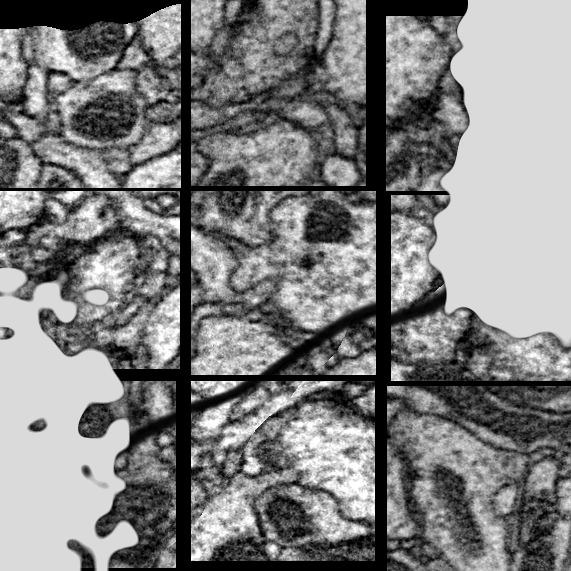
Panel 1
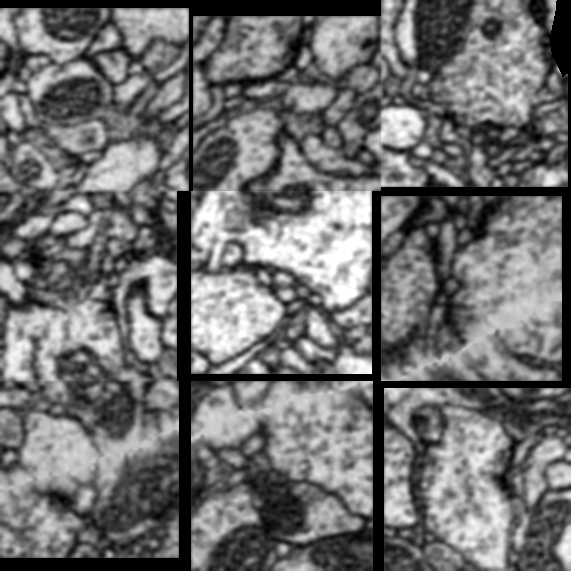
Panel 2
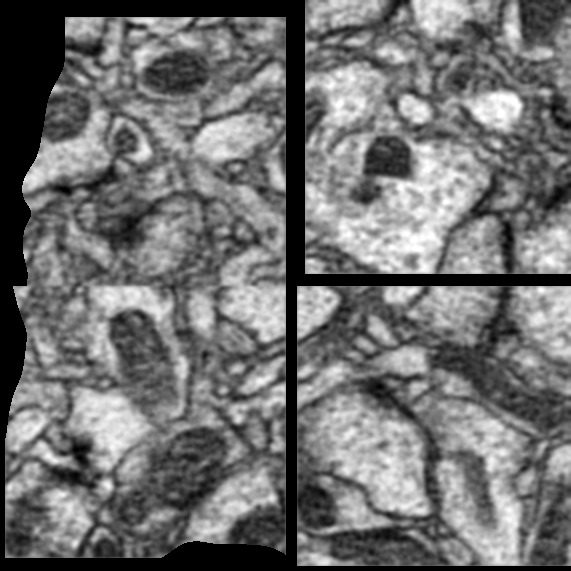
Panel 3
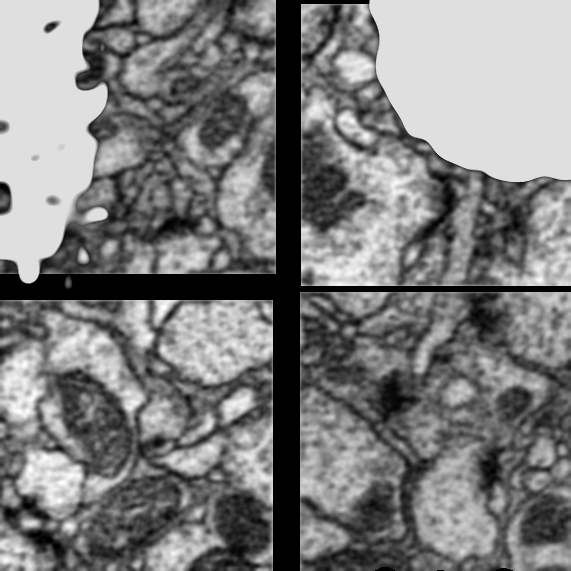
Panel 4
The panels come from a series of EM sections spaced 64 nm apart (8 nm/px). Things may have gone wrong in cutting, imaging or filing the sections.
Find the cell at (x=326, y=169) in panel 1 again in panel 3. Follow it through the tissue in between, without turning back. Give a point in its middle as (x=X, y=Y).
(x=417, y=111)

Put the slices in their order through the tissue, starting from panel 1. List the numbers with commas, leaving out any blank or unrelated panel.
1, 3, 2, 4

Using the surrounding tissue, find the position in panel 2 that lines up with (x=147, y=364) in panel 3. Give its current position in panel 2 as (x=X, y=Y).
(x=98, y=385)

